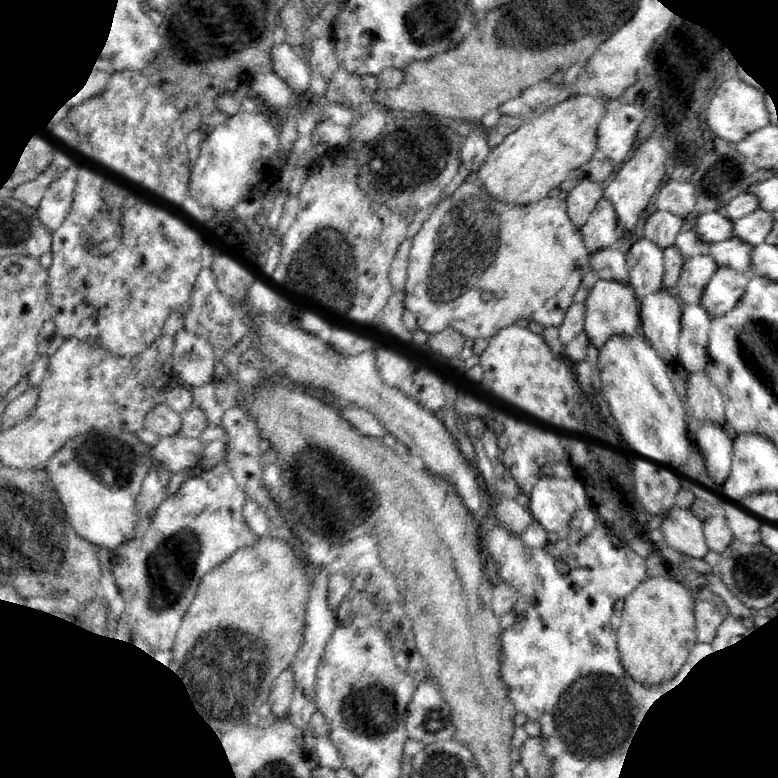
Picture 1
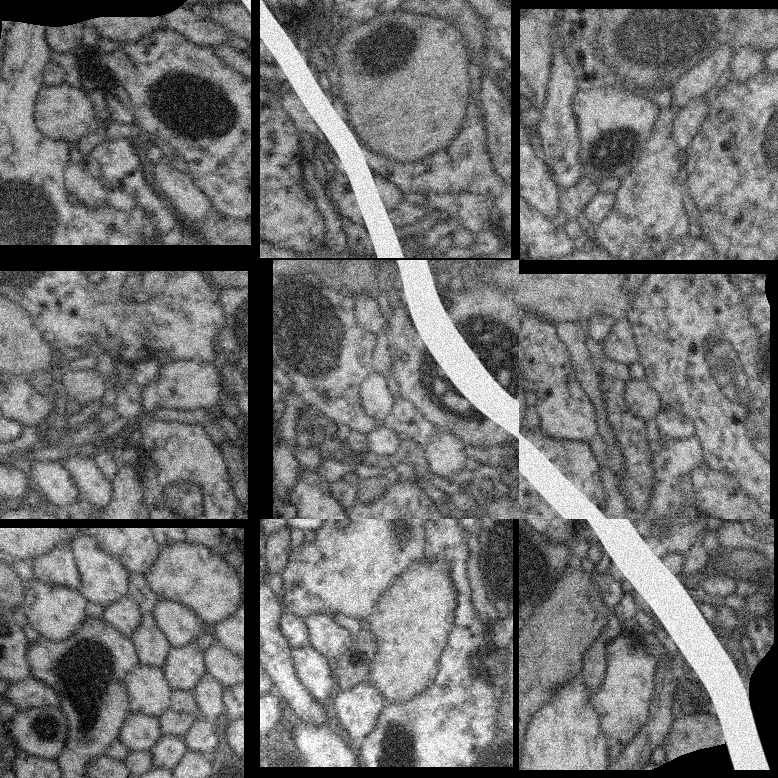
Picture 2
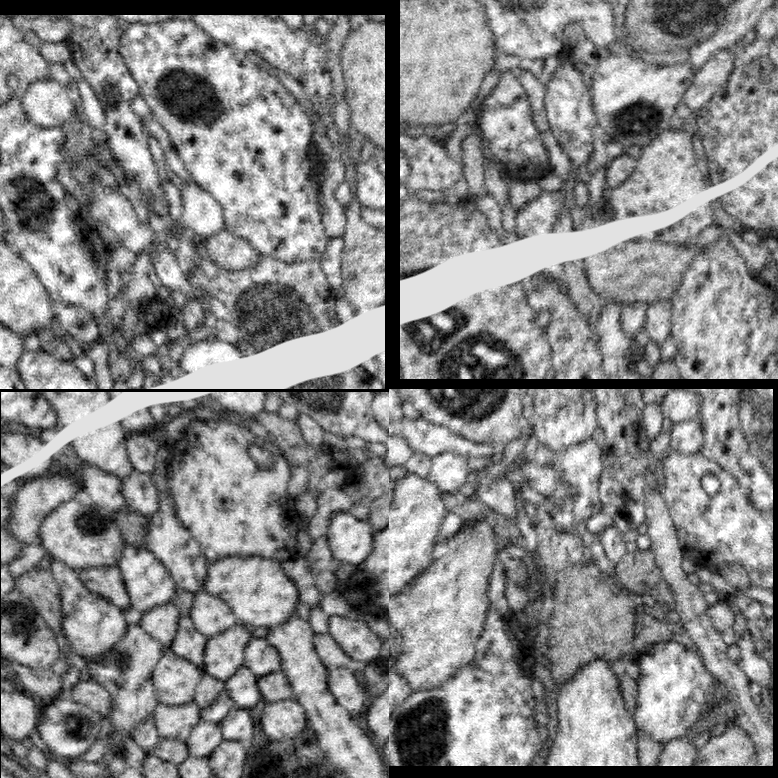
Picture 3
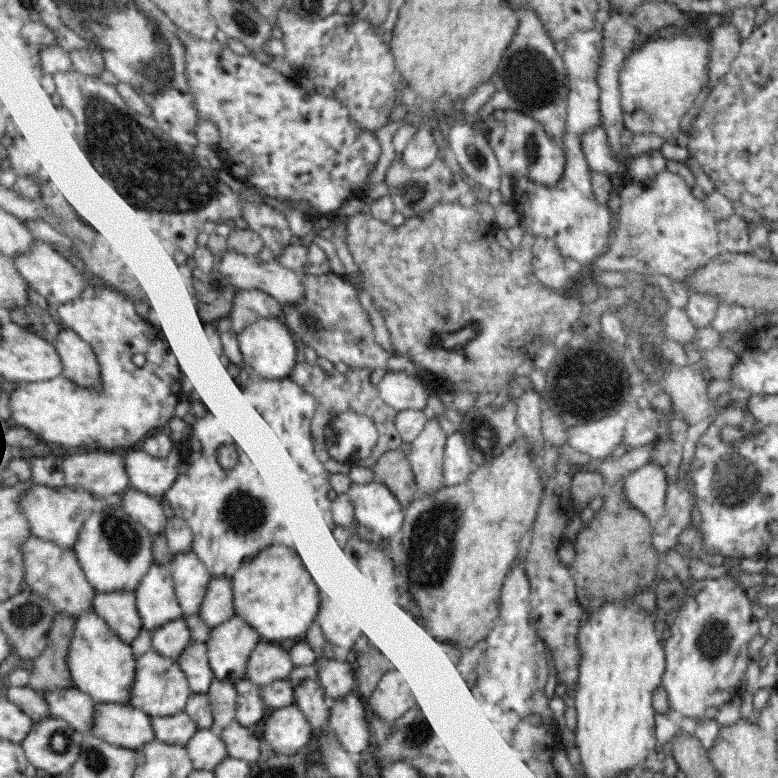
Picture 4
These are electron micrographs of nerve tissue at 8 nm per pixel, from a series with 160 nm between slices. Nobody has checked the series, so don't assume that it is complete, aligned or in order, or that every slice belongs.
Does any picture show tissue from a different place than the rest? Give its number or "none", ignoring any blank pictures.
none

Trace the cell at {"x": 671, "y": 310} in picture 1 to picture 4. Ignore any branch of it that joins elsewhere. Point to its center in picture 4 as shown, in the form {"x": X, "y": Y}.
{"x": 218, "y": 606}

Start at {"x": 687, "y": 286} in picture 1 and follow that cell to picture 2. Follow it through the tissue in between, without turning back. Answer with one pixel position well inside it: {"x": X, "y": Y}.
{"x": 185, "y": 666}

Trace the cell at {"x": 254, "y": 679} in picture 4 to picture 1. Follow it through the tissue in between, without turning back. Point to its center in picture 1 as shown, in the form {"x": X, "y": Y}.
{"x": 645, "y": 260}

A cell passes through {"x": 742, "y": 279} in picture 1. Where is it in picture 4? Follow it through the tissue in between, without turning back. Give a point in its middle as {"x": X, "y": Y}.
{"x": 160, "y": 688}

